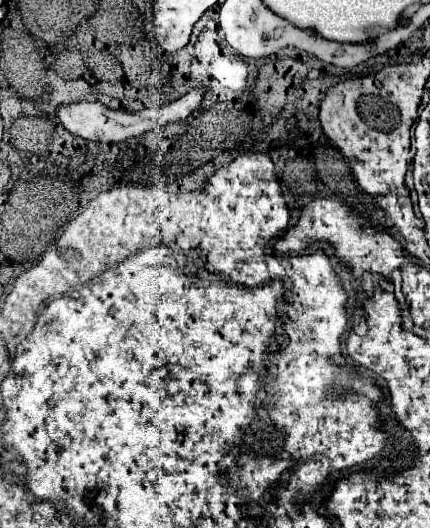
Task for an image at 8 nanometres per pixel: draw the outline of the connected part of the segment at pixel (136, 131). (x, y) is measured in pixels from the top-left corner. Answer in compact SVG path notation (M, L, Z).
M196 87L192 91L188 91L186 95L182 95L180 99L162 105L162 107L152 107L152 109L142 109L136 113L128 113L128 111L114 111L108 109L102 103L90 103L90 101L82 101L82 103L72 103L72 105L62 105L56 109L56 115L60 119L60 123L66 127L66 131L70 131L76 137L88 139L88 141L100 141L100 143L120 143L132 137L140 137L148 131L154 131L156 127L164 127L168 123L174 121L184 121L188 115L192 115L194 109L198 109L202 105L202 101L208 95L208 87Z

